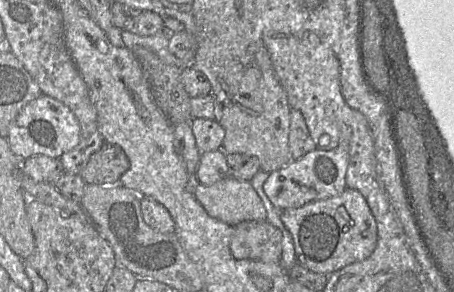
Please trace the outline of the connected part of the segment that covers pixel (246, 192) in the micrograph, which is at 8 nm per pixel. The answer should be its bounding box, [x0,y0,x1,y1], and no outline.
[194,177,267,226]

